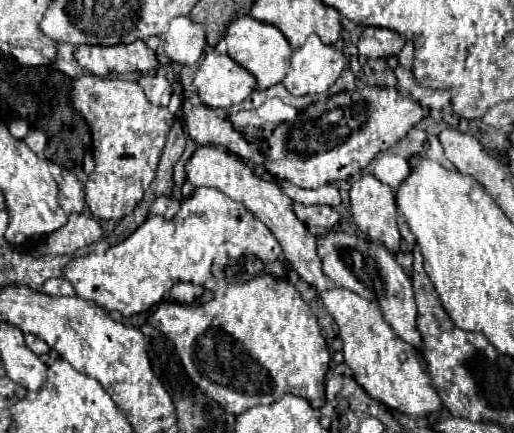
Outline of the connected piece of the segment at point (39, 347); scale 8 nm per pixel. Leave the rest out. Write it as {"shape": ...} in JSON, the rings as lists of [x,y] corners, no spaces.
{"shape":[[[24,334],[24,340],[26,340],[26,346],[28,346],[34,354],[38,354],[38,356],[44,356],[44,354],[50,352],[48,344],[46,344],[44,340],[40,340],[38,336],[34,336],[34,334]]]}

